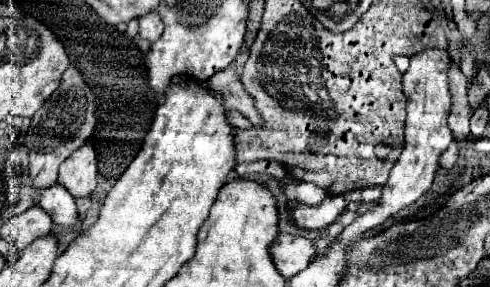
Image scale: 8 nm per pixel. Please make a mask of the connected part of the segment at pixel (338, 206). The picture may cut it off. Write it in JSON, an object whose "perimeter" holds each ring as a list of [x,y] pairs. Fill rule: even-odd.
{"perimeter":[[[336,194],[336,196],[326,196],[324,204],[318,204],[316,208],[308,208],[308,206],[298,206],[292,212],[292,218],[296,222],[296,226],[306,228],[306,230],[324,230],[328,228],[332,222],[338,220],[340,212],[344,212],[346,208],[346,200],[344,196]]]}

